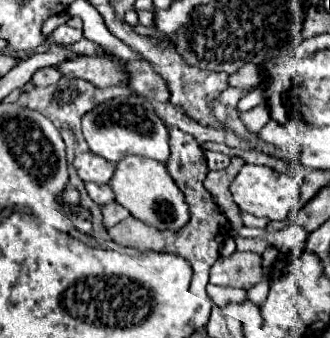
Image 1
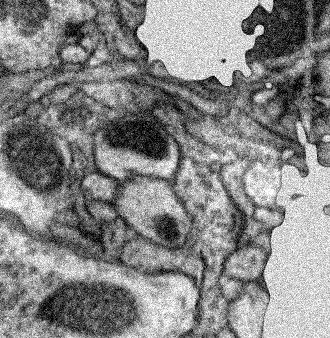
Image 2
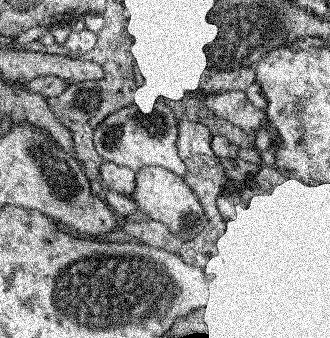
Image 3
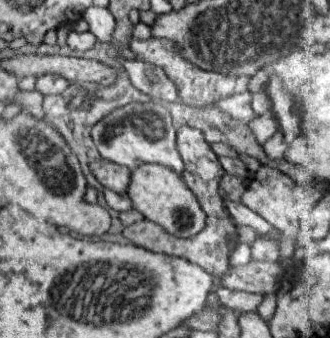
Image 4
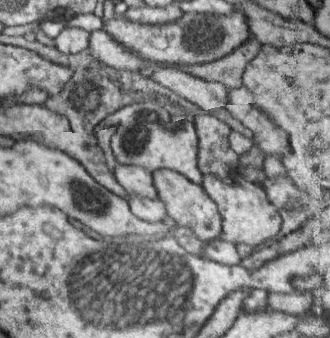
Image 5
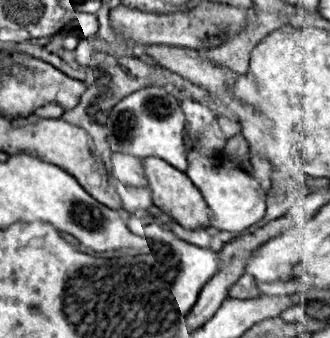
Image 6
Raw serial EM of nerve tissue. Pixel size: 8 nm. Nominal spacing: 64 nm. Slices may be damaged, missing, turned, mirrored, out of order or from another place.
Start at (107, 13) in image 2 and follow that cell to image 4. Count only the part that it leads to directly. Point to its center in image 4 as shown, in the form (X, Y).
(196, 87)

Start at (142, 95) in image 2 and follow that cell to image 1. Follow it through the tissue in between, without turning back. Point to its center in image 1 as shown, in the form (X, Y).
(101, 73)

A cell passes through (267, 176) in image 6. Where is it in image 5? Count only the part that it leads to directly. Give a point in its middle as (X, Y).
(274, 168)

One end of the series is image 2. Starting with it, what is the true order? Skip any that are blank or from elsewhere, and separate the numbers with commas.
2, 1, 4, 3, 5, 6

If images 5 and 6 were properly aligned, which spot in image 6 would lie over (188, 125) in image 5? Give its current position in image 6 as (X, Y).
(171, 111)

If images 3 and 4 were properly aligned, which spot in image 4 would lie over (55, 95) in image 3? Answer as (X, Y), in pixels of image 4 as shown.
(55, 95)

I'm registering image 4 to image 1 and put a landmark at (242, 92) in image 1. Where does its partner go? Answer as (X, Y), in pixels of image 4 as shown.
(254, 98)

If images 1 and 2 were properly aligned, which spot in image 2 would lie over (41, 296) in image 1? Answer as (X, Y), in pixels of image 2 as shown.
(27, 303)

